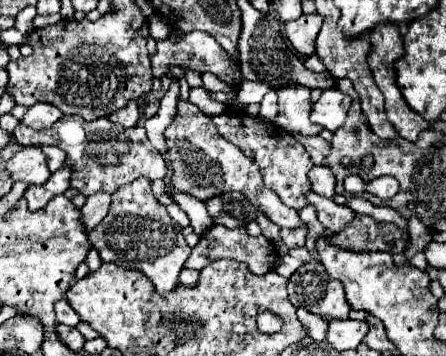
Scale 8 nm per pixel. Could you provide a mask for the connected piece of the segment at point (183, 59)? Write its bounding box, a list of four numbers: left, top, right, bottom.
[151,31,241,87]

